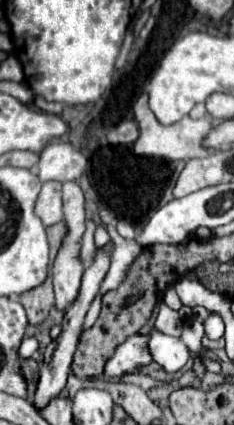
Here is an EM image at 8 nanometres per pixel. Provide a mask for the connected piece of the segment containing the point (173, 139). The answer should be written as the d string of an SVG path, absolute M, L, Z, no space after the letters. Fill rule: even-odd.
M146 91L140 93L140 97L136 97L136 101L132 105L132 113L134 113L134 119L140 125L140 137L134 143L134 153L136 155L160 157L160 159L182 159L182 161L212 155L210 149L204 149L204 137L212 129L210 119L206 119L206 117L192 119L190 115L186 115L172 125L160 125L160 121L156 121L156 115L148 109L148 93Z

